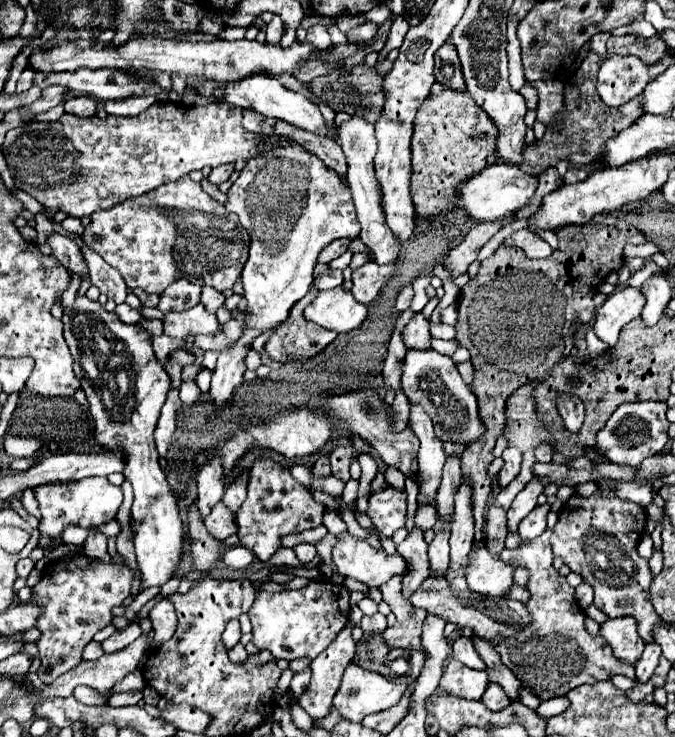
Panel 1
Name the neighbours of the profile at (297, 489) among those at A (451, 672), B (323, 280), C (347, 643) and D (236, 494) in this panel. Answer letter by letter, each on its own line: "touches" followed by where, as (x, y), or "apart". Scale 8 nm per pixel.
A: apart
B: apart
C: apart
D: touches (246, 493)

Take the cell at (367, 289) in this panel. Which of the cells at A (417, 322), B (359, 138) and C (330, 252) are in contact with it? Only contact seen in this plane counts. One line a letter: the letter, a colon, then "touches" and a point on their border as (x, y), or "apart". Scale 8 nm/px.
A: apart
B: touches (383, 264)
C: apart

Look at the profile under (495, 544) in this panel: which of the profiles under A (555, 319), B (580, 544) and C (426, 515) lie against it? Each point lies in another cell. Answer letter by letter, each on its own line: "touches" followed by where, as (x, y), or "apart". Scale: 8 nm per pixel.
A: touches (484, 513)
B: apart
C: apart

